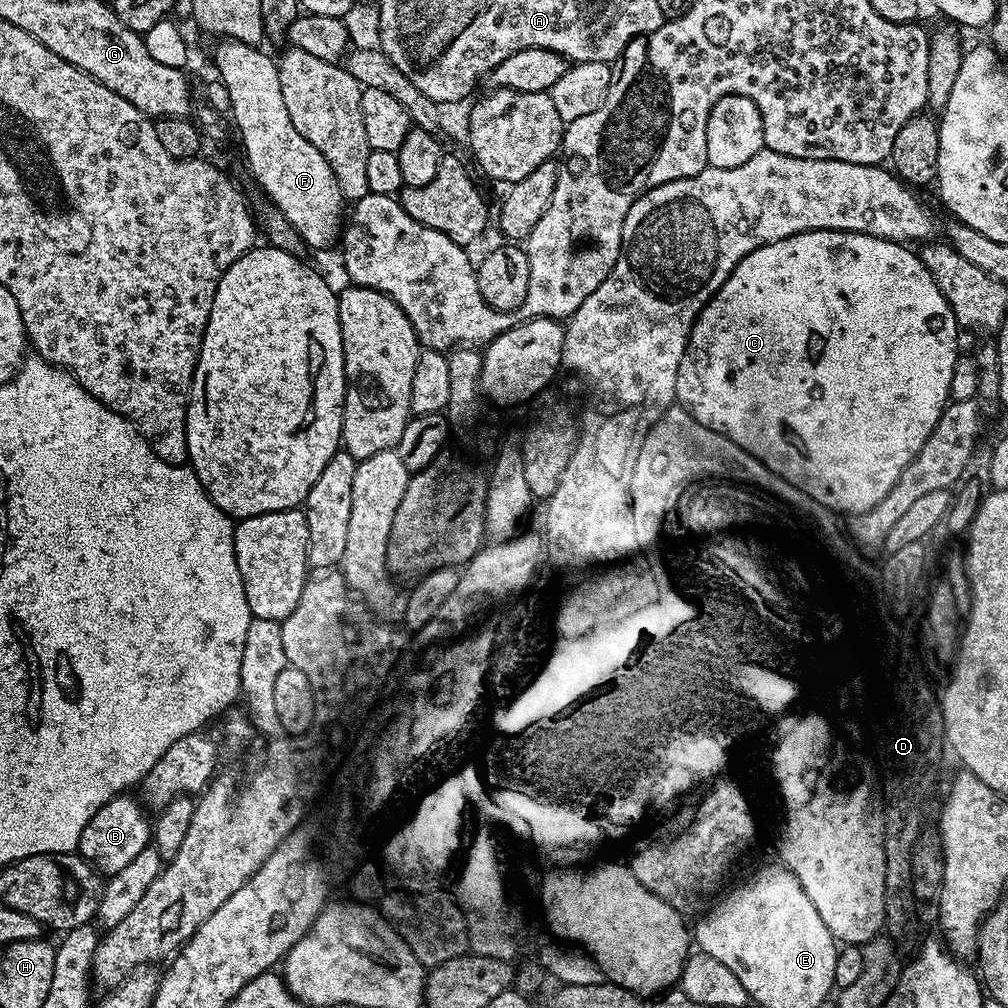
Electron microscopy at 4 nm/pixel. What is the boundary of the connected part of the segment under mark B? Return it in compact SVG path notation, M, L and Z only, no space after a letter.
M121 794L112 797L110 802L106 802L101 806L98 814L94 814L94 818L90 818L90 822L86 822L86 830L82 830L78 854L87 864L92 865L101 874L111 874L118 870L123 870L136 855L142 854L142 850L149 847L150 820L149 817L148 820L144 817L146 812L142 807L141 801L135 795L133 796L132 794Z

